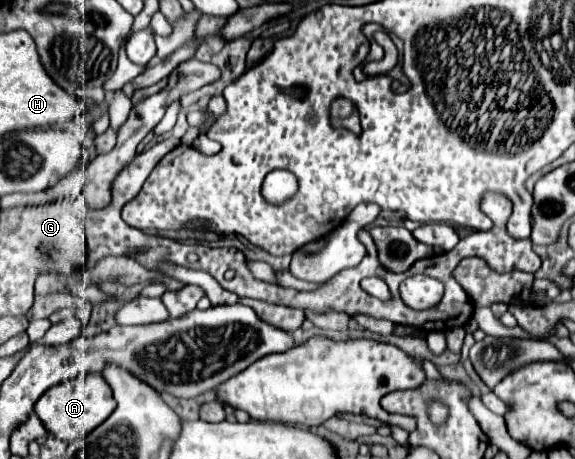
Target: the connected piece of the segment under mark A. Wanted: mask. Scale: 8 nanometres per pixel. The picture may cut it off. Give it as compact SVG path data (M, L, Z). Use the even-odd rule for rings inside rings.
M87 374L85 378L73 378L63 384L57 384L55 388L47 390L39 402L35 404L35 414L43 422L49 434L53 434L57 440L73 442L77 438L87 436L91 430L95 430L101 422L105 422L111 412L115 410L115 400L111 394L109 384L103 380L101 374Z

